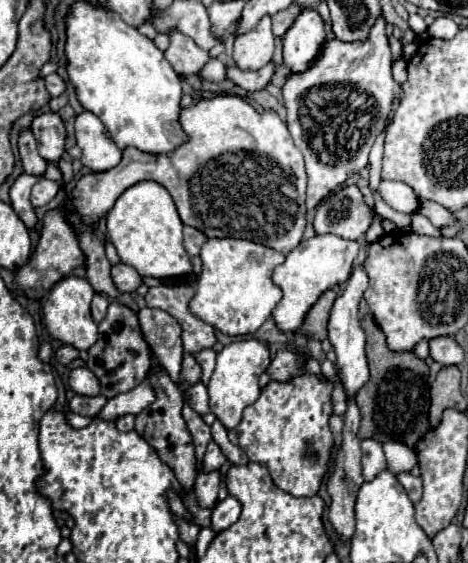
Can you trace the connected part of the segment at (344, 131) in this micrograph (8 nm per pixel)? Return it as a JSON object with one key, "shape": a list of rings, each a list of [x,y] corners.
{"shape":[[[380,17],[378,23],[372,27],[368,41],[364,43],[342,43],[338,39],[330,39],[324,43],[320,57],[312,63],[306,73],[294,75],[286,79],[282,87],[284,107],[288,111],[288,131],[294,137],[296,147],[302,151],[306,161],[306,175],[308,175],[308,191],[306,191],[306,207],[314,209],[332,189],[342,185],[350,175],[358,173],[368,165],[368,153],[374,143],[374,137],[384,129],[386,115],[390,111],[392,101],[398,97],[402,99],[400,85],[392,79],[392,55],[390,43],[384,33],[386,21]]]}

